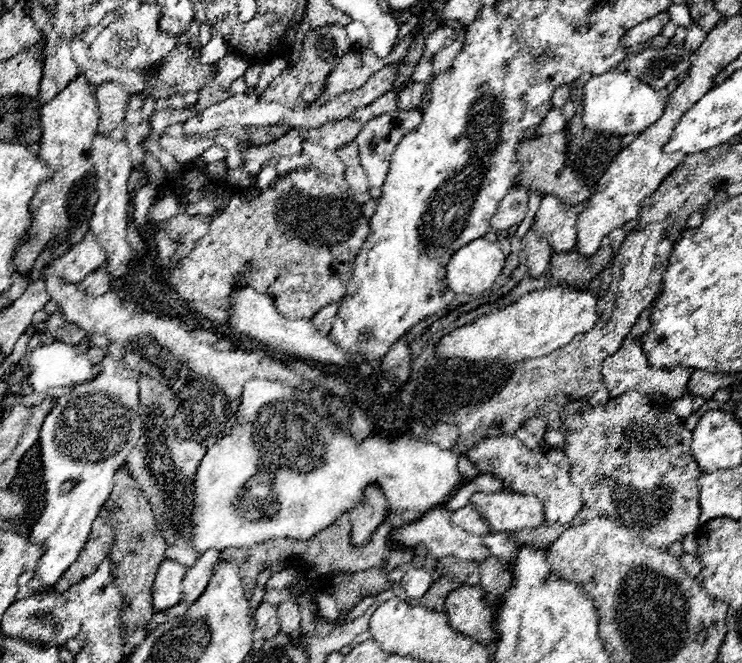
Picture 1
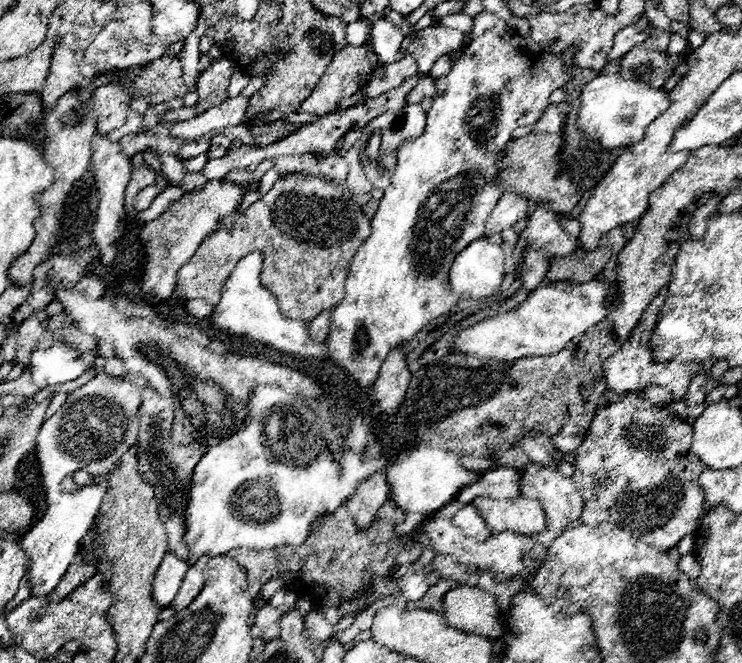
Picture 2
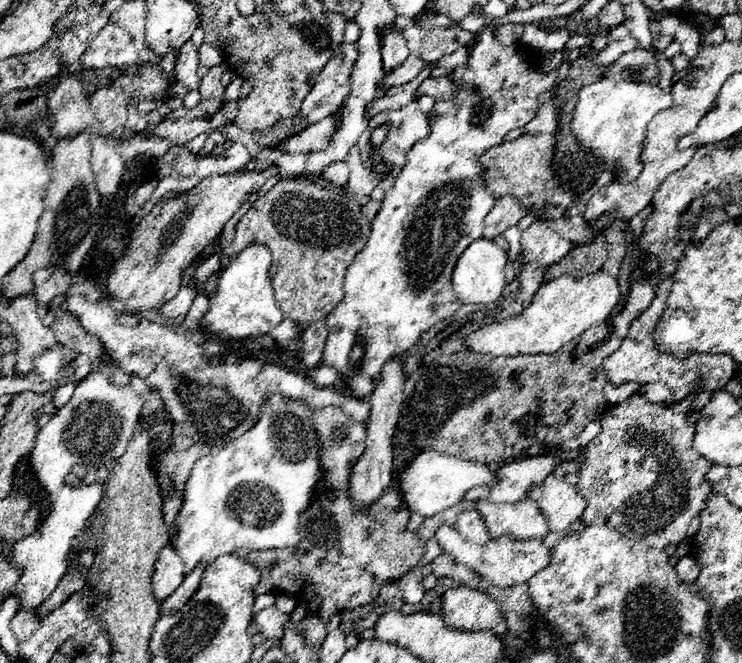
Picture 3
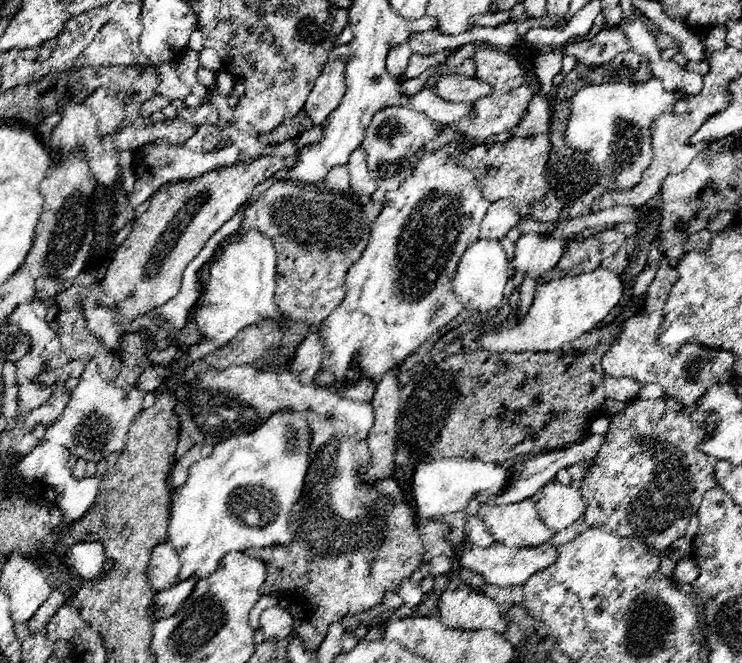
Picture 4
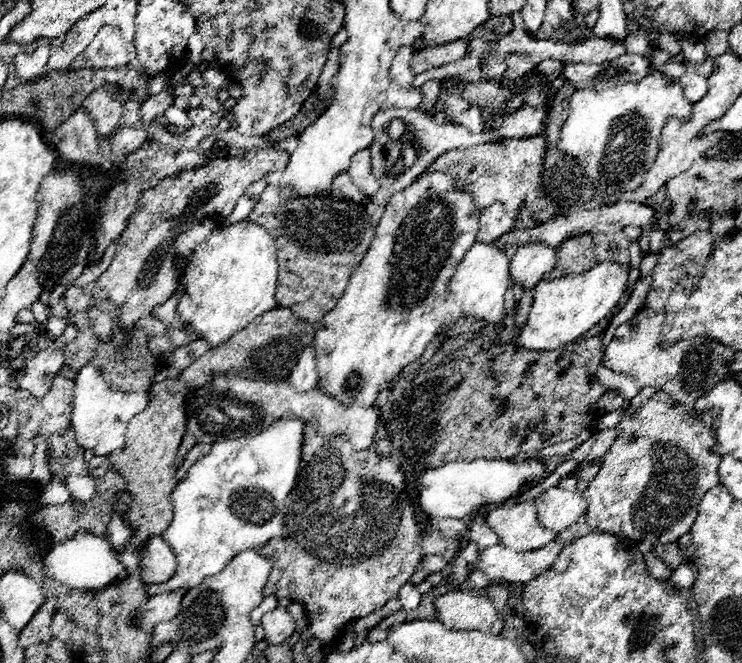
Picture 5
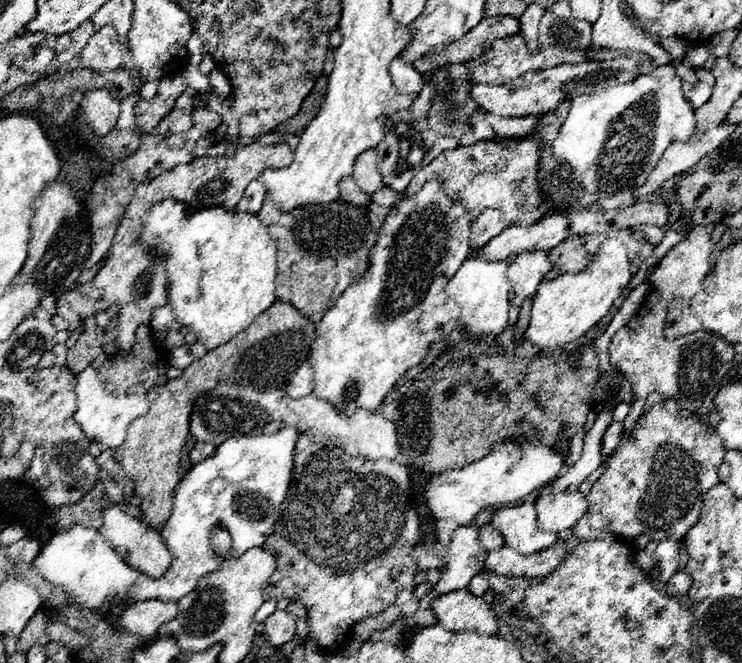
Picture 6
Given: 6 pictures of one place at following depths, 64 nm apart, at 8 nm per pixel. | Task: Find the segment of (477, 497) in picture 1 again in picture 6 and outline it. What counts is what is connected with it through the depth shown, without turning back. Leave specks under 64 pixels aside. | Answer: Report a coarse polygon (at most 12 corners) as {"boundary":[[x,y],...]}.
{"boundary":[[534,504],[502,508],[490,526],[522,554],[550,548],[538,528]]}

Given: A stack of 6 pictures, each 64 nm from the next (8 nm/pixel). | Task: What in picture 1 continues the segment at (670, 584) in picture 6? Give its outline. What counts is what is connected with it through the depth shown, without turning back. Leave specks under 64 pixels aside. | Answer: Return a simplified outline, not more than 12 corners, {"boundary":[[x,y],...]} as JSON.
{"boundary":[[682,554],[682,568],[690,576],[700,574],[700,564],[696,554]]}

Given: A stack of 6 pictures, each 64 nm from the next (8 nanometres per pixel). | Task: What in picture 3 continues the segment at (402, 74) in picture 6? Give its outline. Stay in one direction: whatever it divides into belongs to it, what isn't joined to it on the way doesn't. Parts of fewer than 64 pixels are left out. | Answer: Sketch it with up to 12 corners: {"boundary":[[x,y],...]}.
{"boundary":[[382,32],[386,72],[398,68],[410,50],[400,32]]}

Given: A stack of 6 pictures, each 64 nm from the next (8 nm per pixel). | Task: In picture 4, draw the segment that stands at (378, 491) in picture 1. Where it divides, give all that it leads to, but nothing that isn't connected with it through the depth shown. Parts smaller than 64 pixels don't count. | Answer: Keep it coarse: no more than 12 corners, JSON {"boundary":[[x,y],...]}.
{"boundary":[[396,372],[372,398],[368,434],[372,464],[360,476],[376,482],[394,472],[394,430],[400,408]]}

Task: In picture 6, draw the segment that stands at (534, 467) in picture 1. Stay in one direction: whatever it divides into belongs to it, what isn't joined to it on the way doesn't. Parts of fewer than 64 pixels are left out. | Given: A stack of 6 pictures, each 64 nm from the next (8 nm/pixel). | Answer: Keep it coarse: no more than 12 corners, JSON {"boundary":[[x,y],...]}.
{"boundary":[[560,492],[536,502],[538,526],[570,530],[586,512],[582,492]]}

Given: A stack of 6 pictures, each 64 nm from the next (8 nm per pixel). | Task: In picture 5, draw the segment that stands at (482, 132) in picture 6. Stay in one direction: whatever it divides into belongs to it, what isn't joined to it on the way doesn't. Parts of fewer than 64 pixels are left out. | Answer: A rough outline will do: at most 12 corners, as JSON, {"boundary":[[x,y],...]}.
{"boundary":[[472,106],[460,114],[454,124],[464,124],[472,132],[484,132],[482,112]]}

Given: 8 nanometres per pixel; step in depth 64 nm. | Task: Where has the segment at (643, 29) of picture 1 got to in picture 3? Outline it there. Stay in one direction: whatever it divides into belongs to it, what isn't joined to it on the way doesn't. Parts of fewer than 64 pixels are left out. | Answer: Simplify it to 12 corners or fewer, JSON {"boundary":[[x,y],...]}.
{"boundary":[[620,24],[608,32],[608,46],[580,48],[580,58],[596,66],[612,64],[638,44]]}

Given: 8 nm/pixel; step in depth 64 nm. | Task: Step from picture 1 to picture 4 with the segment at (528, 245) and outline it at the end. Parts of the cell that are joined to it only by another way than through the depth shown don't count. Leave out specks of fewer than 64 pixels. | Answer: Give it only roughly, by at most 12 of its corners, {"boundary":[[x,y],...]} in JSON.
{"boundary":[[524,278],[520,286],[518,320],[526,316],[532,306],[538,280]]}

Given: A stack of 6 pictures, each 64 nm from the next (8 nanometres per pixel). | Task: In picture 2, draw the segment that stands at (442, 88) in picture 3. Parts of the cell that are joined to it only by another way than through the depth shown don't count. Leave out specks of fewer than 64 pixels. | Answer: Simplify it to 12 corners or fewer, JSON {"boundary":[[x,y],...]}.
{"boundary":[[422,78],[410,92],[408,104],[418,104],[422,98],[438,94],[436,80]]}

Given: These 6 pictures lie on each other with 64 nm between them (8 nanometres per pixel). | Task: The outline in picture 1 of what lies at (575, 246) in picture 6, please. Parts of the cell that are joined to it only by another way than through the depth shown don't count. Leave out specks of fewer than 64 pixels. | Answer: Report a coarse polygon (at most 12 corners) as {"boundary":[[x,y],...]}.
{"boundary":[[608,238],[590,258],[552,254],[548,272],[576,290],[612,260]]}

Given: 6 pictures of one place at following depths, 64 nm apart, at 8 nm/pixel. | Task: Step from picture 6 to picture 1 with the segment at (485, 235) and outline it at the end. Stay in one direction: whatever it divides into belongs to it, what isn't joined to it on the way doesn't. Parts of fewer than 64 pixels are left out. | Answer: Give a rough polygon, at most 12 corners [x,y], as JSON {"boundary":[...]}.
{"boundary":[[512,188],[498,204],[490,232],[522,224],[528,190]]}

